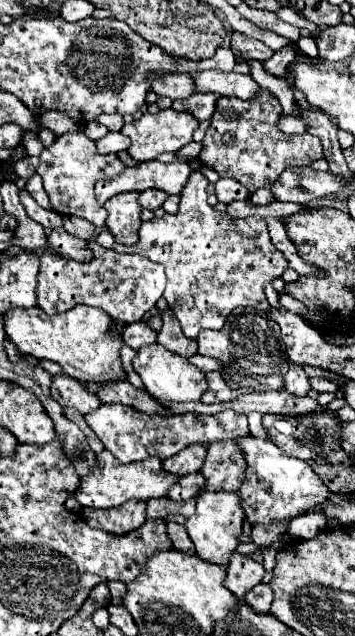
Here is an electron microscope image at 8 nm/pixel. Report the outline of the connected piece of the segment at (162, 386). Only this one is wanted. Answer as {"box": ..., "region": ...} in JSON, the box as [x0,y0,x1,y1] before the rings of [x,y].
{"box":[133,345,207,401],"region":[[[143,345],[137,355],[133,357],[133,367],[137,375],[141,377],[147,393],[159,401],[199,401],[203,391],[207,389],[207,383],[203,379],[203,371],[193,367],[187,359],[181,359],[179,355],[167,351],[163,345]]]}

